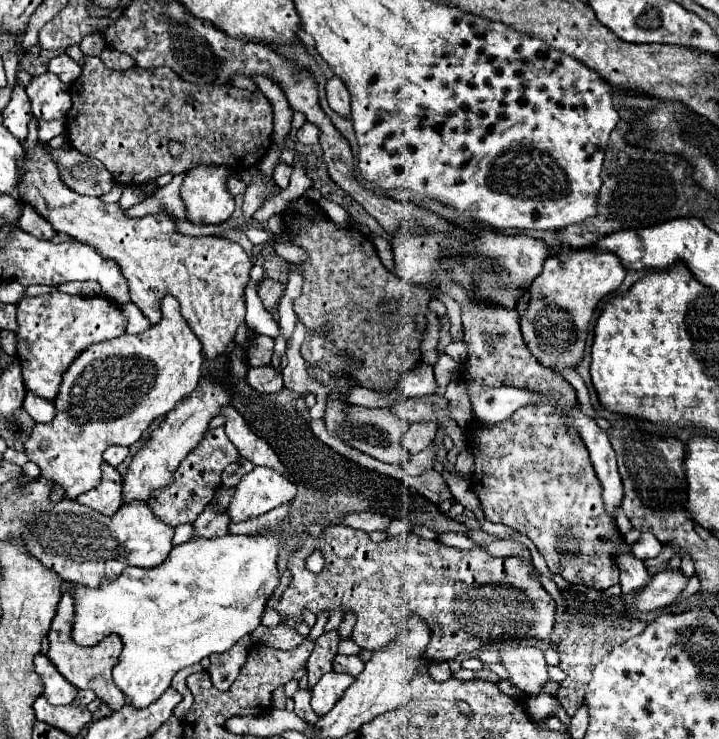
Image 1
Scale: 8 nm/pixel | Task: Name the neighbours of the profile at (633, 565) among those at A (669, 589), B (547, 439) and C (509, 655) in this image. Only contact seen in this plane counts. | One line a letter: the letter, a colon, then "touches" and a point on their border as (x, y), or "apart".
A: touches (643, 587)
B: touches (616, 561)
C: apart

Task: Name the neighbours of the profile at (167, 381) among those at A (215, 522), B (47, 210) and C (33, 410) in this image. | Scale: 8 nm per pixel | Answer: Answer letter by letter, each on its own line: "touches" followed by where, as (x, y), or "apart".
A: apart
B: touches (183, 318)
C: touches (52, 418)

